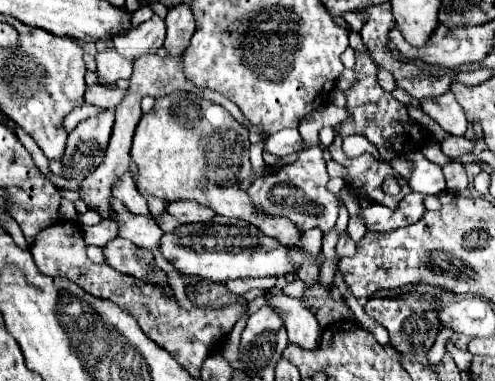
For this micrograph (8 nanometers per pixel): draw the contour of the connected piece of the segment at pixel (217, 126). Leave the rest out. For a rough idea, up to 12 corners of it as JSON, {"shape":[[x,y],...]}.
{"shape":[[194,92],[158,98],[136,126],[140,192],[196,200],[292,248],[318,324],[348,320],[294,250],[288,218],[252,210],[248,130]]}

